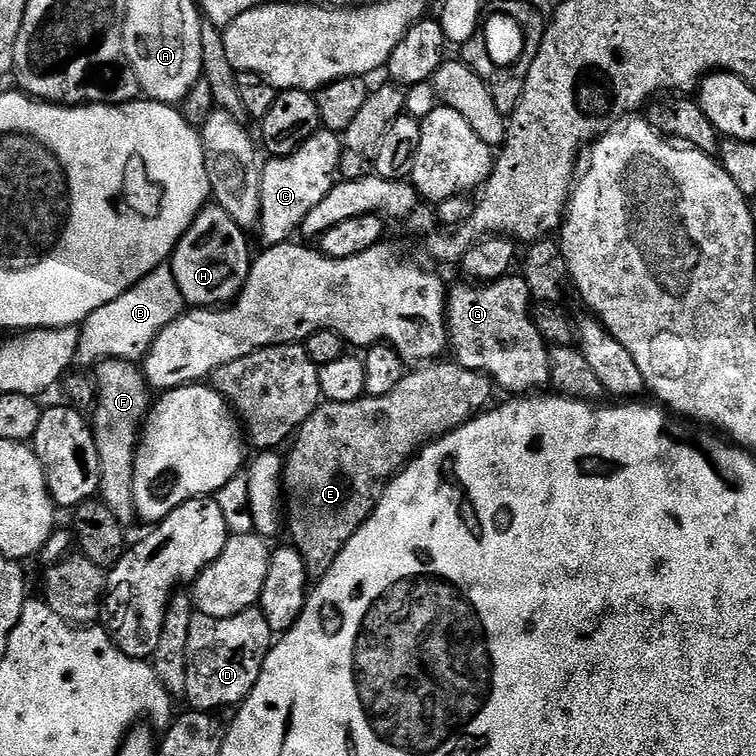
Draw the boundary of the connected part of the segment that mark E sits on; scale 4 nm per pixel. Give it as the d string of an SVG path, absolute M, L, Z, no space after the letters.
M440 358L405 371L402 382L398 382L390 394L366 394L354 402L321 403L296 433L284 462L286 532L292 535L291 547L302 554L309 577L328 575L346 542L350 542L350 538L354 538L357 530L371 518L389 482L420 449L468 424L493 403L491 378L483 372L463 368L458 362L447 364L446 361Z

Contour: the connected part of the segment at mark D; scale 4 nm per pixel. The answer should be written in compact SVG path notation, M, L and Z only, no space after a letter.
M259 607L247 608L242 614L234 614L234 618L210 618L199 614L193 615L190 622L190 642L186 642L188 665L186 666L186 690L183 699L188 700L187 707L197 712L216 712L231 709L243 704L244 699L254 690L258 682L258 674L262 674L262 666L268 657L268 651L274 643L274 633L270 630L270 622L262 615Z

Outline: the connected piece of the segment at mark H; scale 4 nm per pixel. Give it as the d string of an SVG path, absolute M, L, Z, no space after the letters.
M219 206L205 207L170 257L174 280L178 282L185 305L196 308L227 306L244 291L254 259L254 252L248 249L248 236L226 210Z

